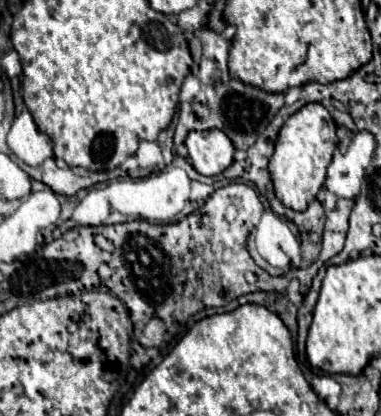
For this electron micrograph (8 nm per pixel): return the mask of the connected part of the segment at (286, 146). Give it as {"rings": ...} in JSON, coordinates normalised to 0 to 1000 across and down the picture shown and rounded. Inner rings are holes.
{"rings":[[[808,248],[782,272],[751,286],[740,300],[719,373],[709,377],[703,411],[714,425],[719,464],[740,483],[740,493],[798,507],[814,483],[829,478],[829,464],[850,445],[856,406],[882,363],[882,296],[866,272],[840,248]]]}

